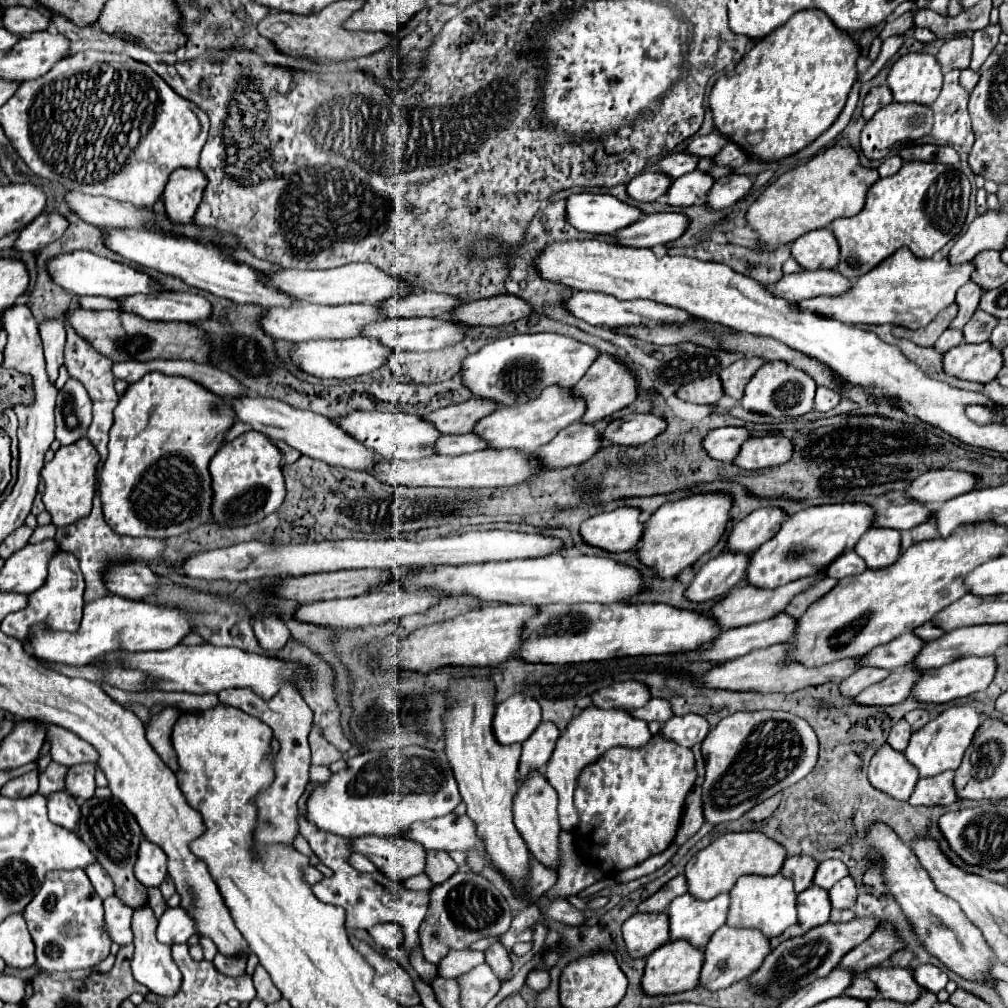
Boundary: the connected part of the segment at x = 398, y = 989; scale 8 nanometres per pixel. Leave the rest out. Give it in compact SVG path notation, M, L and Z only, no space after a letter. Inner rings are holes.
M396 967L394 971L376 977L374 985L378 987L378 991L382 991L384 995L396 999L404 1007L412 1007L412 1005L420 1003L418 991L414 989L414 983L412 983L410 975L402 967Z

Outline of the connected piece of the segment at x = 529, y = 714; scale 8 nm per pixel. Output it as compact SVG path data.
M512 695L504 703L500 703L492 719L492 731L500 745L512 745L512 743L526 741L536 731L538 725L540 725L540 707L538 703L534 703L534 699L526 699L524 695Z

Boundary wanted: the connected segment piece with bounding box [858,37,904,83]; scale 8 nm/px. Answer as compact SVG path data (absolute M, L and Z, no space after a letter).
M888 37L884 43L882 43L882 51L880 51L880 55L878 55L878 59L868 67L868 71L866 73L862 73L862 76L858 78L860 82L866 82L876 77L876 73L886 65L886 61L900 49L900 45L902 45L902 41L904 41L904 37Z

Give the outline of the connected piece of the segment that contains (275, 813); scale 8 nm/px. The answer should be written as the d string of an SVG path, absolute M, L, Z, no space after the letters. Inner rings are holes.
M284 683L280 691L272 699L262 699L260 695L254 695L248 687L238 689L226 689L218 693L220 703L232 705L262 723L266 723L274 739L280 743L280 751L274 757L274 781L270 787L262 789L256 797L256 827L254 827L254 845L294 845L294 839L298 835L298 799L304 795L308 785L308 769L310 769L310 747L308 747L308 733L312 729L312 711L300 697L294 685Z

